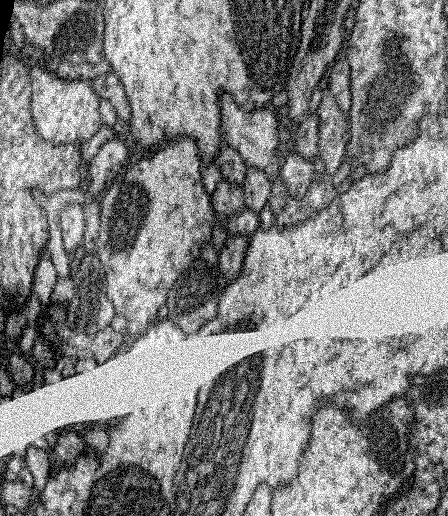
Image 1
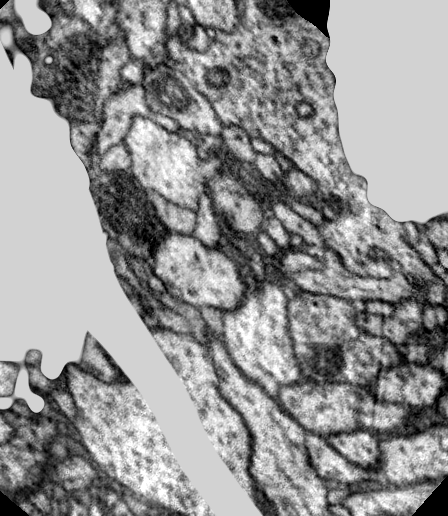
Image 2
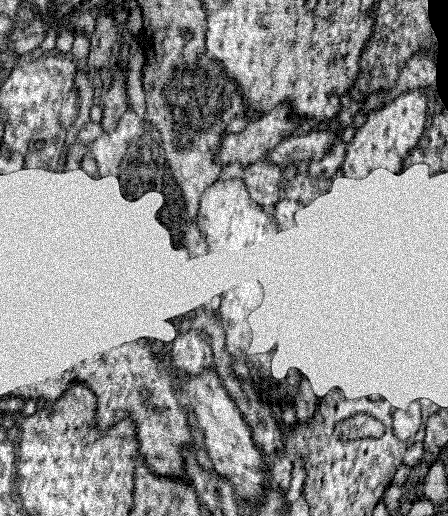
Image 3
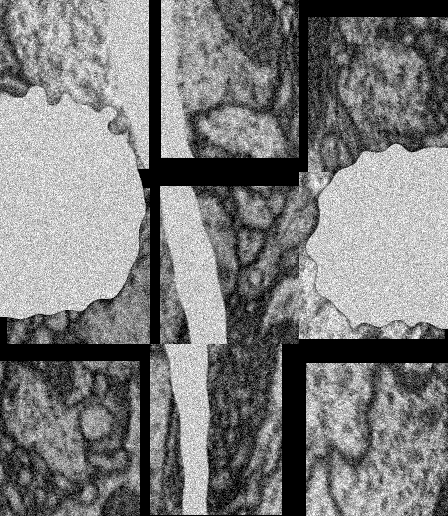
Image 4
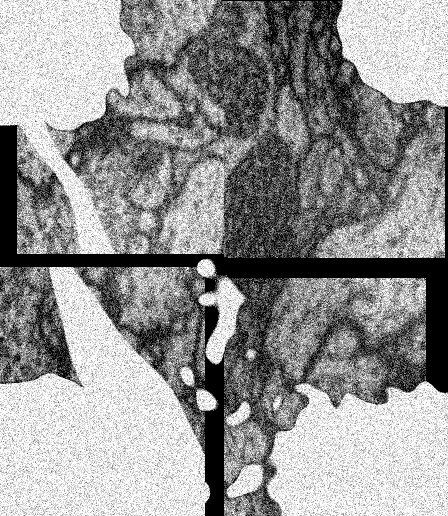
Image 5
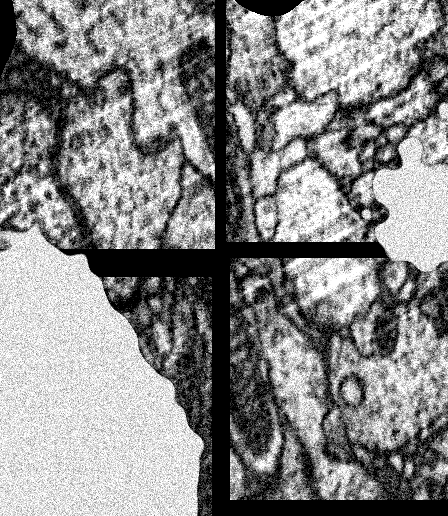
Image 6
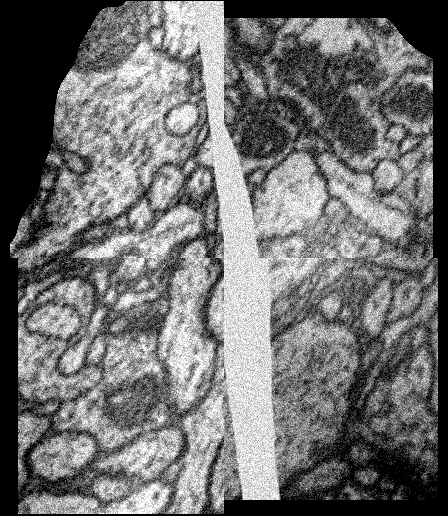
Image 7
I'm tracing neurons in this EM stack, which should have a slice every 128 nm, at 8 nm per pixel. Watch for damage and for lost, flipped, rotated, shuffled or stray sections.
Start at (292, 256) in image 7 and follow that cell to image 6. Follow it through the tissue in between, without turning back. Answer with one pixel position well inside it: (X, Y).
(265, 217)

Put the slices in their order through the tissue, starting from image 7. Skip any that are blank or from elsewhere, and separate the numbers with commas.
7, 2, 5, 3, 6, 4, 1

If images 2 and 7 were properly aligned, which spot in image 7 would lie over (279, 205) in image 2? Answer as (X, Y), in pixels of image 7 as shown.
(130, 257)

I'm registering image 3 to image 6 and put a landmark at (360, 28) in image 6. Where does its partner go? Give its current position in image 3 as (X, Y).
(291, 70)

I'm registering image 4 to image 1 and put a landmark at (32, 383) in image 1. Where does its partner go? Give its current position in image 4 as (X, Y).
(21, 473)

